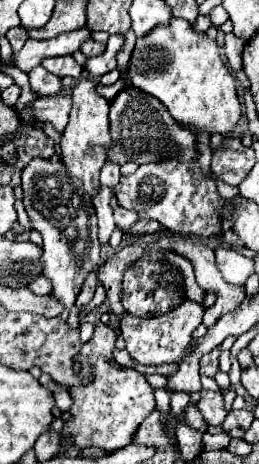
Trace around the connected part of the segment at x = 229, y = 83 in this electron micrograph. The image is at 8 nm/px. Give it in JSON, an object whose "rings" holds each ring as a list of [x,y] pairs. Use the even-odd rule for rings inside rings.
{"rings":[[[171,18],[169,26],[157,26],[147,36],[137,38],[129,72],[133,86],[159,98],[175,120],[209,136],[229,136],[241,118],[235,78],[221,60],[217,42],[207,34],[197,34],[187,20]]]}

